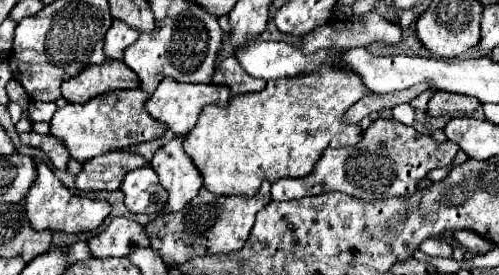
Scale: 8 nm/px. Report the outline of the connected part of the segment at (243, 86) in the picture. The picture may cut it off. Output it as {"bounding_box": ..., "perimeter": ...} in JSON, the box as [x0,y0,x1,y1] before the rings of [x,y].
{"bounding_box":[213,56,265,96],"perimeter":[[[231,56],[231,58],[225,58],[217,70],[215,70],[215,76],[213,76],[213,84],[223,84],[223,86],[229,86],[231,88],[231,94],[237,96],[237,94],[245,94],[245,92],[259,92],[265,88],[265,80],[259,80],[259,78],[253,78],[249,76],[241,64],[237,64],[237,60]]]}

